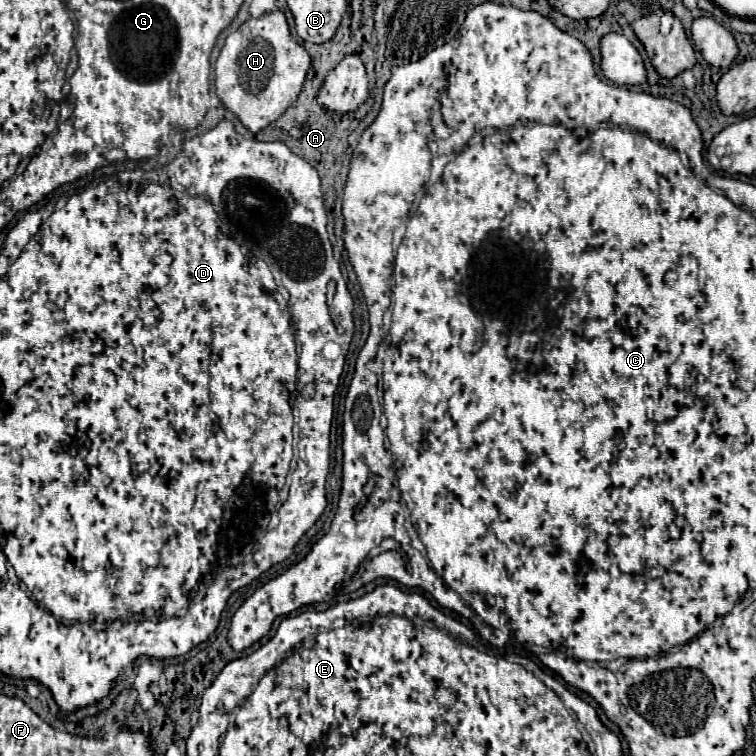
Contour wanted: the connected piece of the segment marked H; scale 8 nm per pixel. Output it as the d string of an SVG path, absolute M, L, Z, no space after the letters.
M275 10L261 18L249 18L231 32L215 64L215 86L221 104L233 112L241 124L259 132L275 122L299 96L311 58L291 36L285 14Z

